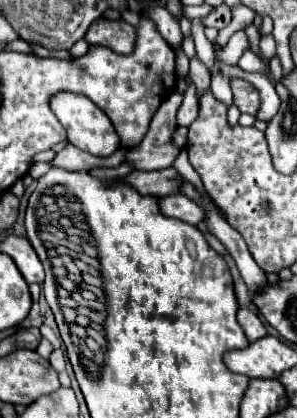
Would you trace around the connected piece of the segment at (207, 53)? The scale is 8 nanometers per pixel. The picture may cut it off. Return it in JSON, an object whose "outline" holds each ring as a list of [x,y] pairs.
{"outline":[[[193,19],[191,21],[193,23],[193,37],[195,37],[195,49],[197,49],[197,57],[211,69],[211,65],[213,65],[213,45],[207,41],[207,37],[203,35],[203,25],[197,21],[197,19]]]}

